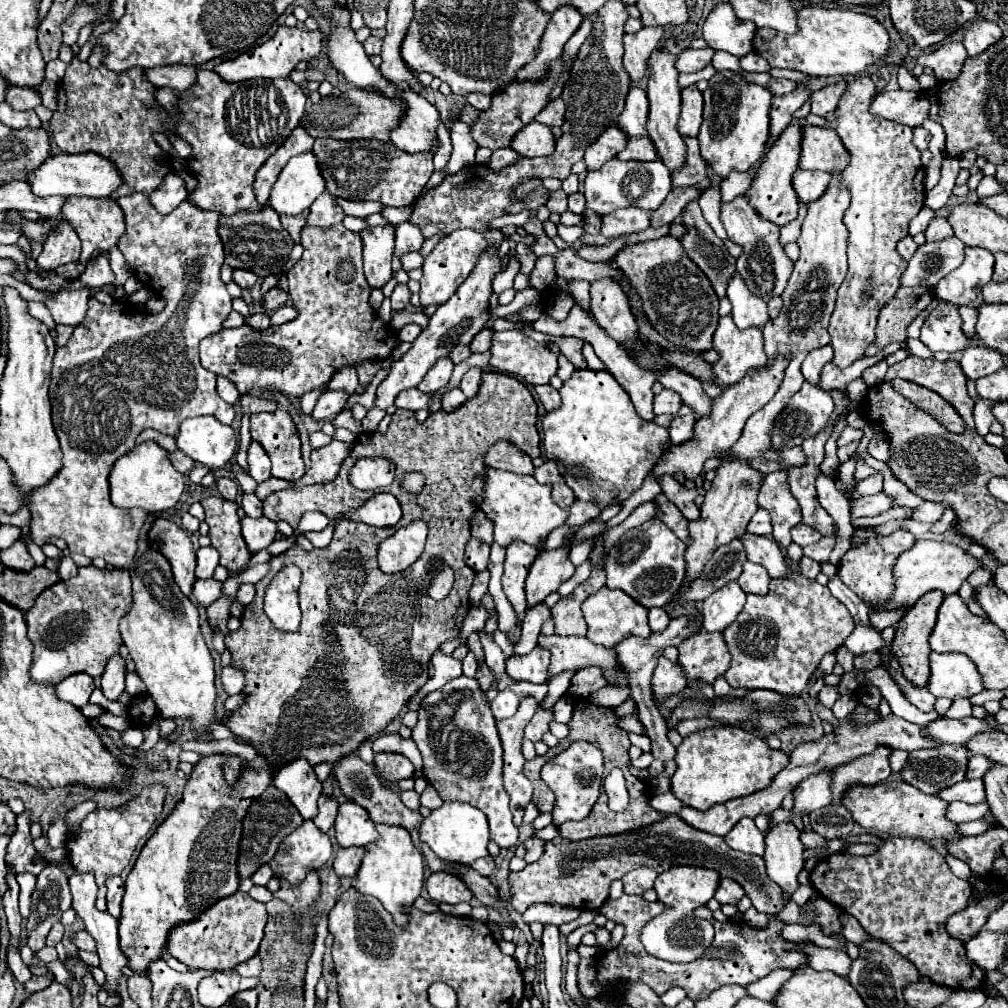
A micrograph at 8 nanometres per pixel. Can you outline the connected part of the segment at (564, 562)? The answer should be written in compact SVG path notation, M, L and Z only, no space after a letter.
M565 541L563 547L555 551L543 551L533 561L527 581L525 581L525 595L527 595L527 607L535 607L545 601L545 597L561 587L567 579L573 577L575 567L569 561L567 551L569 541Z

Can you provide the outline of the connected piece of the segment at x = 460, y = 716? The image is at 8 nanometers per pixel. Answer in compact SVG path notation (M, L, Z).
M449 683L421 701L413 739L423 755L423 773L443 801L469 803L481 809L489 819L491 841L499 847L513 847L517 843L517 827L513 825L509 797L503 789L503 749L489 701L477 685L473 685L475 689L459 687L461 683Z

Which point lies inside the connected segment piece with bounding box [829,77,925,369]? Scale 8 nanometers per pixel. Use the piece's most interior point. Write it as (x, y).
(885, 177)

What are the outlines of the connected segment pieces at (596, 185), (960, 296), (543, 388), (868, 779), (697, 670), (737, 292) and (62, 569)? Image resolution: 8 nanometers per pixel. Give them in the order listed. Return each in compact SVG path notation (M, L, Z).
M615 157L609 159L601 169L589 171L585 177L587 207L597 211L599 215L607 215L627 205L657 209L669 191L671 191L671 173L659 159L651 163L643 163L643 161L621 161Z
M967 247L961 267L951 271L937 283L935 295L955 305L979 307L983 303L981 289L991 281L995 259L991 251L981 247Z
M537 385L537 387L535 387L535 393L537 393L537 397L541 399L541 403L545 405L547 411L559 409L559 405L561 405L561 395L559 395L551 385Z
M879 747L871 755L857 757L855 761L835 769L833 779L831 779L831 797L833 797L831 805L841 805L843 797L853 785L867 787L867 785L877 785L885 781L891 773L891 767L887 761L889 753L891 749Z
M699 631L679 645L679 663L689 679L713 683L729 669L731 655L721 633Z
M739 275L731 279L727 287L727 299L733 305L733 321L739 329L749 329L749 327L763 329L771 321L767 303L755 297Z
M63 557L57 573L59 573L59 577L61 577L63 581L67 581L67 579L71 579L73 575L77 575L77 565L73 563L71 557Z

